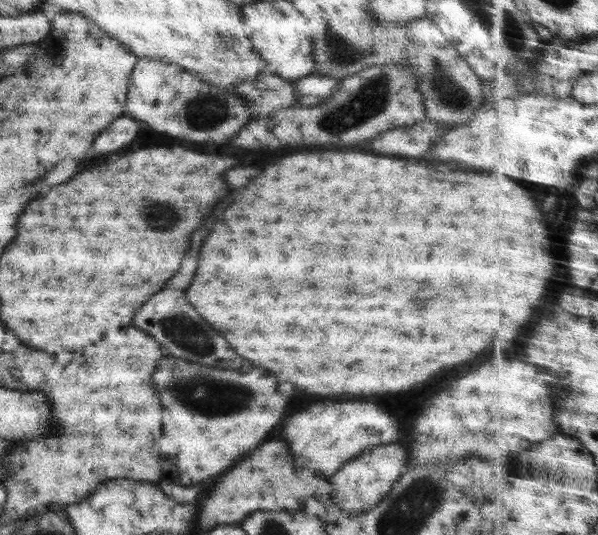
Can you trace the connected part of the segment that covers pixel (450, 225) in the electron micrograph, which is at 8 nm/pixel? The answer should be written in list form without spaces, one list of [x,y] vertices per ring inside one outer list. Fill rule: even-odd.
[[[319,152],[319,154],[289,154],[277,164],[269,164],[263,172],[249,182],[247,188],[237,190],[237,198],[221,212],[213,230],[207,234],[199,248],[197,276],[185,292],[185,300],[193,310],[253,366],[265,368],[273,378],[287,380],[295,388],[309,394],[337,396],[337,394],[375,394],[409,390],[429,376],[449,370],[453,366],[471,364],[479,354],[489,348],[507,350],[517,342],[525,322],[533,318],[535,310],[547,296],[549,284],[555,278],[555,262],[551,256],[551,242],[547,238],[547,220],[535,198],[509,176],[451,172],[443,174],[431,170],[419,160],[385,158],[361,152]]]

